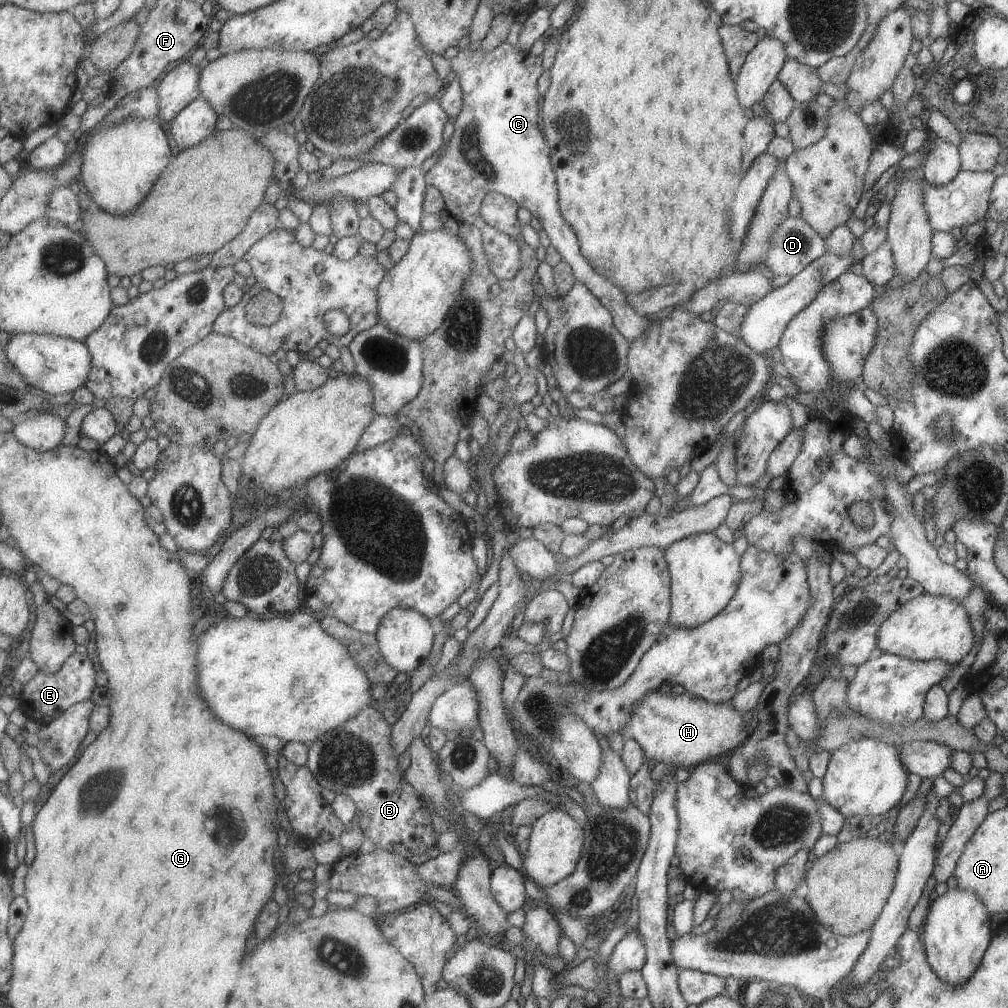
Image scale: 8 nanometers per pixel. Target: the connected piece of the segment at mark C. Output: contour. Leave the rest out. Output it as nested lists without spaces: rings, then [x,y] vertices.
[[[503,41],[489,52],[482,52],[479,49],[476,49],[472,52],[468,48],[460,49],[459,51],[457,51],[456,56],[449,59],[449,64],[450,70],[455,72],[458,81],[460,82],[460,89],[462,92],[462,107],[460,113],[457,114],[457,116],[451,121],[453,128],[455,128],[455,132],[452,133],[452,136],[449,139],[449,144],[447,145],[445,151],[443,152],[443,155],[437,160],[437,162],[435,162],[433,166],[431,166],[431,168],[426,171],[426,173],[424,173],[424,181],[427,185],[437,187],[437,190],[439,190],[441,198],[443,199],[445,210],[451,217],[453,217],[457,222],[467,222],[467,224],[473,224],[473,226],[480,232],[481,247],[483,248],[483,253],[486,254],[490,271],[499,280],[512,279],[515,276],[515,273],[517,272],[517,269],[520,265],[520,260],[518,258],[518,255],[520,255],[520,250],[515,240],[511,240],[509,236],[507,236],[507,234],[503,234],[503,232],[495,230],[495,228],[489,226],[489,224],[486,224],[486,222],[480,217],[480,214],[478,212],[480,209],[481,201],[484,199],[484,196],[488,192],[493,191],[511,198],[511,200],[514,200],[519,207],[526,208],[530,212],[530,214],[537,218],[537,220],[540,222],[542,229],[546,232],[546,235],[550,240],[551,246],[553,246],[553,248],[558,251],[558,253],[560,254],[560,258],[569,265],[569,268],[572,270],[574,280],[580,282],[583,286],[585,286],[587,290],[589,290],[591,294],[593,294],[595,298],[598,298],[598,301],[611,313],[614,328],[618,330],[618,333],[621,334],[622,337],[625,337],[625,340],[627,342],[632,343],[634,339],[638,337],[638,335],[642,335],[650,327],[650,324],[652,322],[649,321],[649,318],[646,318],[645,315],[639,315],[631,308],[629,296],[624,295],[621,292],[620,288],[613,286],[600,274],[594,272],[592,266],[589,266],[589,263],[581,256],[578,240],[575,236],[575,233],[573,232],[573,229],[565,222],[565,220],[563,220],[563,217],[561,216],[561,213],[558,209],[558,190],[556,187],[555,173],[553,172],[550,163],[549,147],[547,146],[547,141],[542,135],[541,126],[539,123],[539,104],[541,101],[541,97],[539,96],[539,92],[537,91],[536,82],[537,78],[541,76],[541,73],[544,70],[544,68],[541,67],[541,55],[536,55],[533,57],[529,55],[528,51],[524,51],[523,49],[519,48],[519,46],[514,47],[509,45],[509,43],[507,43],[506,41]]]

